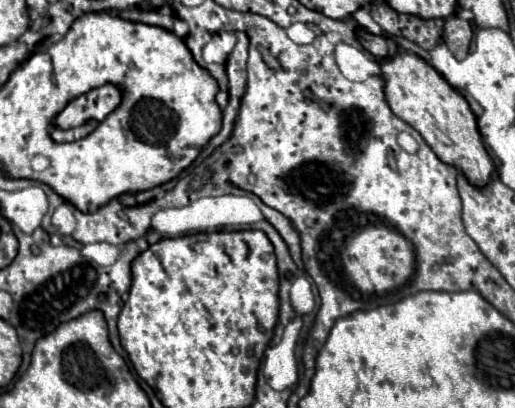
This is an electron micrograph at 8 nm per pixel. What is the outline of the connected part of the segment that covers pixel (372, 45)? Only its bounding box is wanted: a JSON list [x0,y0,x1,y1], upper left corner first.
[358,28,390,60]

